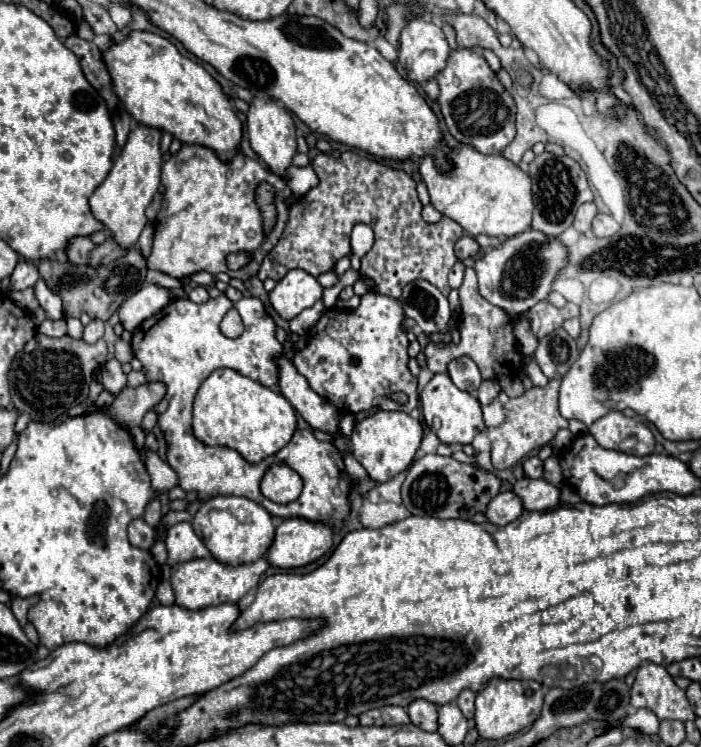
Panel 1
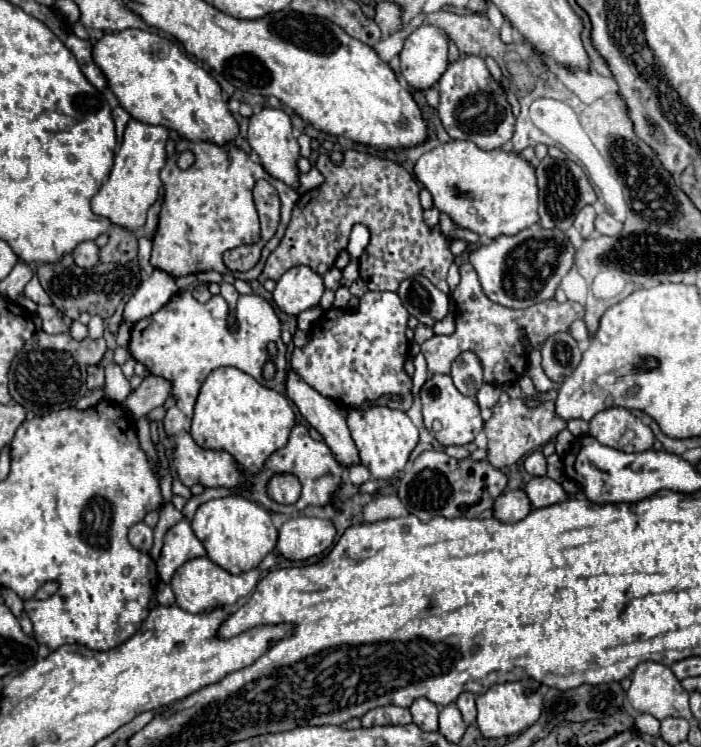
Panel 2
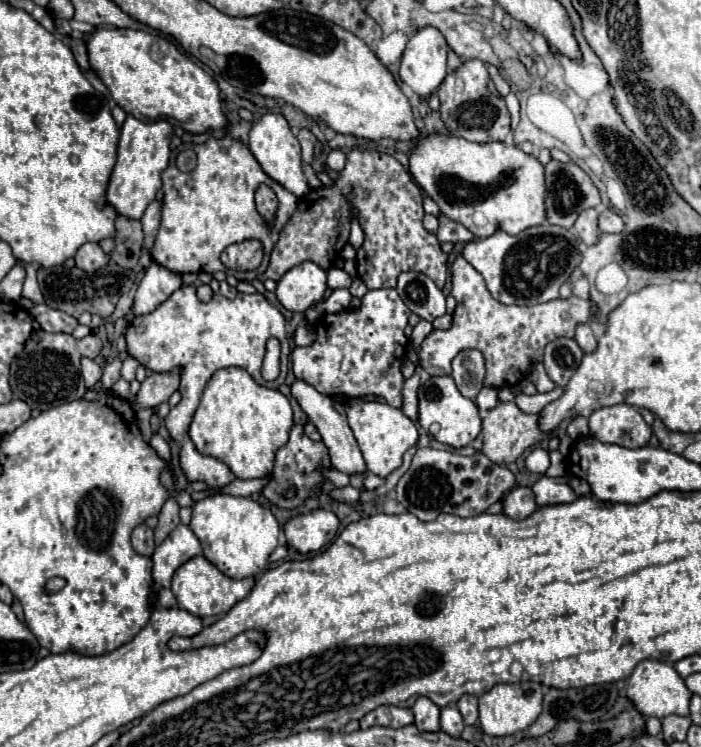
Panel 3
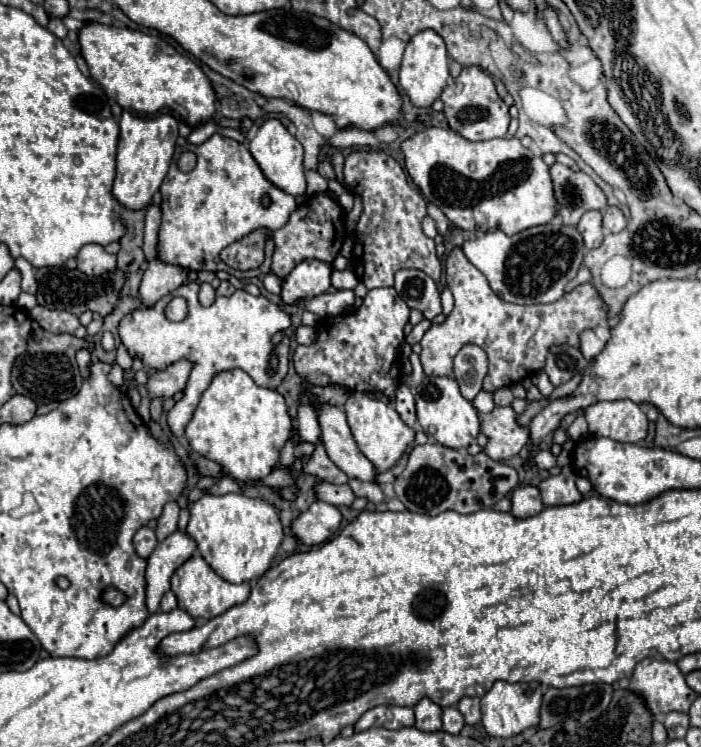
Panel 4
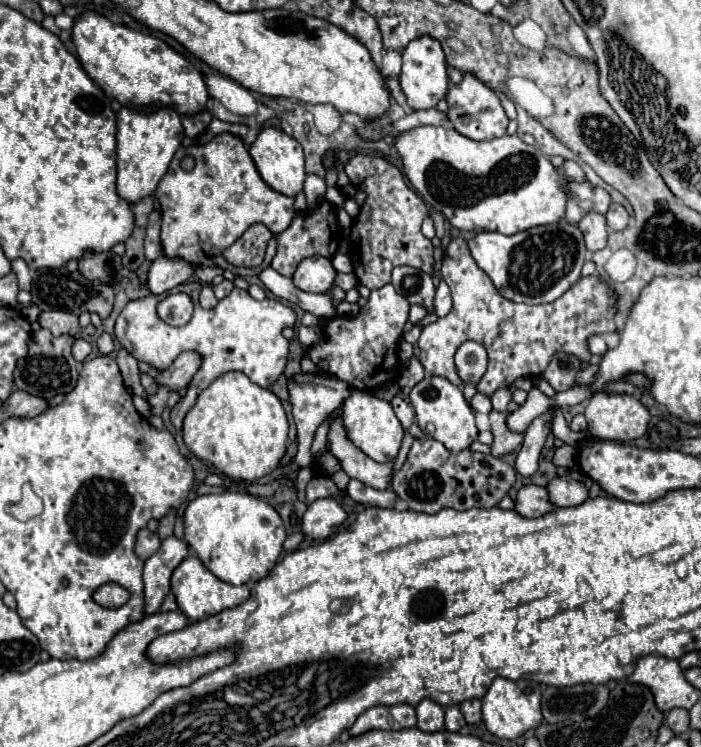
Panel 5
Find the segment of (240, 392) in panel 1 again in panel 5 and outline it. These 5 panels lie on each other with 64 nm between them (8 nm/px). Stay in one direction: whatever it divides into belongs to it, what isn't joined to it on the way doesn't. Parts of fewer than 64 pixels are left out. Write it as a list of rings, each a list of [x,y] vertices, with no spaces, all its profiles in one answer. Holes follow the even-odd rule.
[[[226,372],[224,376],[216,378],[206,390],[198,394],[196,404],[188,410],[184,418],[184,444],[188,446],[188,450],[198,460],[212,464],[218,472],[222,472],[230,480],[254,482],[258,478],[272,474],[272,470],[278,468],[282,456],[286,454],[286,440],[288,440],[288,420],[278,396],[250,382],[250,378],[244,376],[242,372]]]

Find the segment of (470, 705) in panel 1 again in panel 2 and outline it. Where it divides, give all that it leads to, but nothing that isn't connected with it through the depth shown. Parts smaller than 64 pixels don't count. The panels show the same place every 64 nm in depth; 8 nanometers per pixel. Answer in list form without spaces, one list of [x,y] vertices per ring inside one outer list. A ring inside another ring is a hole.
[[[462,692],[456,700],[456,706],[462,712],[466,724],[472,724],[476,720],[476,696],[472,692]]]

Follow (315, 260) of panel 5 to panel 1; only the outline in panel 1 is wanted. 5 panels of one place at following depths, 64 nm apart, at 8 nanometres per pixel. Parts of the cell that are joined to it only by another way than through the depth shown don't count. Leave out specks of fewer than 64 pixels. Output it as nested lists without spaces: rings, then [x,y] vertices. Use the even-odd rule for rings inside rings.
[[[296,268],[290,270],[270,292],[270,304],[282,318],[292,320],[302,310],[314,306],[322,298],[322,290],[324,288],[312,274]]]

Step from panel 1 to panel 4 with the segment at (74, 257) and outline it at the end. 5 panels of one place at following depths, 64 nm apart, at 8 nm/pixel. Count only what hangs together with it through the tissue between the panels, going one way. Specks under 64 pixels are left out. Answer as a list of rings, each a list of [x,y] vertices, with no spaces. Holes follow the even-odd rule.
[[[86,244],[78,252],[76,260],[78,260],[78,270],[84,272],[86,276],[102,276],[116,270],[116,256],[108,254],[98,244]]]

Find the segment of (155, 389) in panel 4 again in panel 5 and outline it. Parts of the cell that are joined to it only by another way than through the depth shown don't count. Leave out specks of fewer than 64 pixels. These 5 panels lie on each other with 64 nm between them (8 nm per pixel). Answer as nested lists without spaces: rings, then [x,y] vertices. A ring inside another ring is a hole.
[[[182,352],[174,360],[174,364],[156,378],[156,382],[170,386],[170,390],[174,390],[174,388],[182,390],[192,382],[192,376],[198,372],[200,364],[202,364],[202,360],[200,360],[198,352]]]

